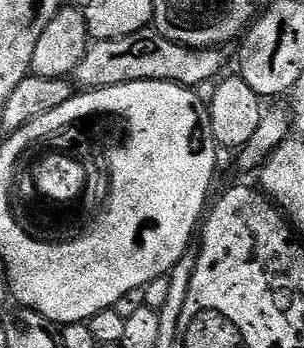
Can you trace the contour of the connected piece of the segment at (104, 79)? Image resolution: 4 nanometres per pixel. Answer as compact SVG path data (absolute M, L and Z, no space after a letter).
M147 29L128 33L128 37L91 42L72 79L82 89L111 87L132 81L168 81L198 89L201 83L213 84L223 74L222 66L226 63L224 52L217 47L185 47L182 43L168 41L168 37L158 31Z

